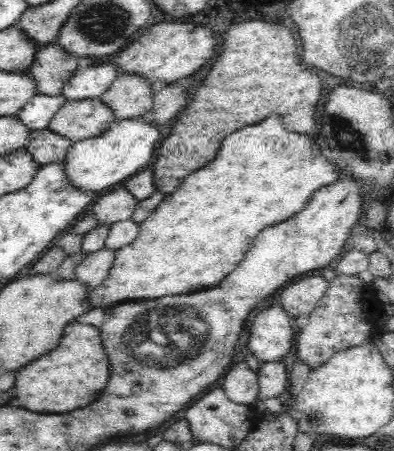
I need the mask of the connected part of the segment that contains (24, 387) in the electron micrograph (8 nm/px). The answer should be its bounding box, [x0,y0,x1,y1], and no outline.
[17,322,109,413]

